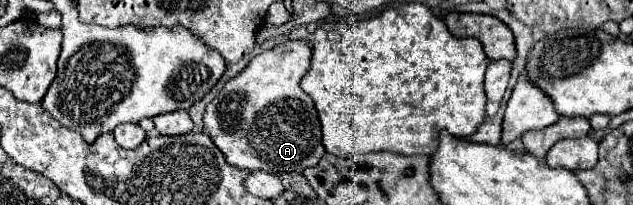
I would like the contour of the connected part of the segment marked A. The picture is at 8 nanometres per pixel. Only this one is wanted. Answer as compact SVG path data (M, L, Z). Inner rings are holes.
M307 41L275 45L255 55L207 105L203 115L205 131L231 165L275 175L301 173L305 167L315 167L325 155L315 105L299 85L309 71L311 53Z

